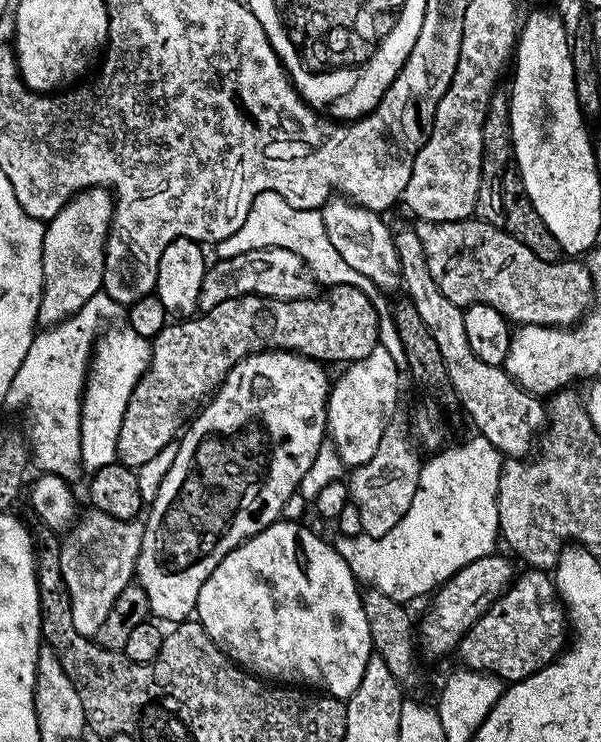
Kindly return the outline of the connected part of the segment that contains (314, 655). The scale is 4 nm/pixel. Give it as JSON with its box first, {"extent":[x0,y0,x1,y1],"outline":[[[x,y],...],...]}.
{"extent":[194,518,374,702],"outline":[[[281,518],[266,530],[249,536],[237,548],[230,550],[230,554],[226,554],[226,558],[222,558],[222,562],[218,562],[214,574],[210,574],[210,578],[206,578],[206,582],[202,582],[202,590],[198,590],[194,616],[204,627],[206,634],[210,634],[210,638],[216,645],[233,662],[240,665],[243,671],[267,678],[272,682],[291,682],[296,686],[307,686],[309,689],[319,690],[321,693],[336,697],[337,700],[347,702],[357,690],[358,684],[362,682],[366,662],[374,654],[370,626],[366,622],[366,614],[364,613],[362,592],[361,589],[356,589],[358,581],[355,574],[351,572],[350,566],[337,554],[327,539],[323,540],[318,533],[311,532],[306,525],[295,524],[294,521],[288,519]]]}

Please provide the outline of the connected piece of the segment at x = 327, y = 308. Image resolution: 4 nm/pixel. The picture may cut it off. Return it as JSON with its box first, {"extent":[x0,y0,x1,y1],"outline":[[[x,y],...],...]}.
{"extent":[117,284,381,470],"outline":[[[345,284],[335,285],[331,292],[332,297],[317,294],[297,300],[279,300],[269,296],[239,296],[226,302],[218,302],[218,306],[214,306],[212,312],[196,314],[179,322],[166,323],[164,328],[151,338],[152,357],[148,369],[134,386],[130,402],[126,402],[126,414],[122,414],[122,426],[118,430],[117,461],[133,470],[139,470],[143,464],[150,462],[150,458],[155,458],[161,452],[162,446],[177,439],[185,423],[184,411],[191,404],[199,405],[209,393],[223,384],[224,377],[239,360],[256,352],[269,350],[299,352],[301,356],[309,356],[310,359],[321,361],[328,366],[333,366],[332,364],[338,363],[339,360],[342,362],[341,365],[347,366],[353,360],[366,358],[366,354],[370,354],[370,350],[374,350],[381,343],[380,316],[372,305],[373,297]]]}

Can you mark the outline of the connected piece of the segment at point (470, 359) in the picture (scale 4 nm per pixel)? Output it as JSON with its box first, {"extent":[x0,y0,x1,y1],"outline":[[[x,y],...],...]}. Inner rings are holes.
{"extent":[395,227,546,458],"outline":[[[415,227],[397,231],[395,238],[403,291],[408,291],[405,292],[407,299],[411,300],[414,310],[418,310],[442,353],[446,374],[450,374],[463,415],[472,419],[475,431],[495,446],[504,458],[527,457],[546,427],[545,401],[525,390],[501,365],[482,362],[482,358],[474,354],[470,338],[466,338],[464,308],[450,302],[450,298],[438,290],[438,282],[430,278],[430,266],[426,266],[426,254],[422,254],[422,242],[418,242]]]}

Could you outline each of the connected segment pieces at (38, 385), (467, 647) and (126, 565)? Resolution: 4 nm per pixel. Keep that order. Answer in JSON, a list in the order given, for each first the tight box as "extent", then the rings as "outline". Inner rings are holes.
[{"extent":[3,291,125,482],"outline":[[[98,291],[82,310],[78,310],[61,324],[54,324],[37,331],[32,338],[30,350],[26,350],[26,358],[22,358],[22,366],[18,366],[18,374],[14,374],[14,382],[10,382],[10,390],[3,403],[12,408],[24,411],[24,424],[28,427],[26,443],[30,449],[31,459],[40,467],[41,473],[53,472],[58,478],[76,482],[82,476],[80,463],[80,404],[84,400],[84,383],[88,380],[88,370],[92,363],[92,349],[105,325],[119,321],[125,317],[125,307]]]},{"extent":[459,570,566,682],"outline":[[[524,570],[460,639],[459,663],[473,672],[499,676],[505,682],[525,680],[565,651],[564,628],[566,613],[556,595],[553,577],[544,570]]]},{"extent":[60,510,144,637],"outline":[[[95,510],[81,515],[72,527],[63,533],[60,541],[62,578],[66,578],[66,590],[70,590],[70,614],[74,618],[74,630],[83,636],[96,637],[98,626],[106,622],[106,614],[115,606],[118,594],[133,583],[138,562],[138,550],[142,550],[144,520],[110,518]]]}]

